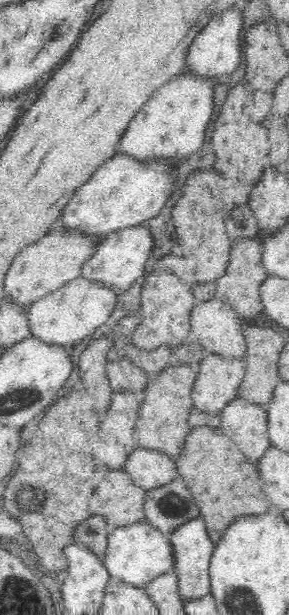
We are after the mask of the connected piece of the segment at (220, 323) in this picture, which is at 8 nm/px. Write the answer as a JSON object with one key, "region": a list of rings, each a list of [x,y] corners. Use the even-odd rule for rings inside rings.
{"region":[[[210,299],[196,302],[190,311],[190,343],[200,343],[207,351],[227,358],[241,359],[246,344],[243,336],[245,322],[228,302]]]}

